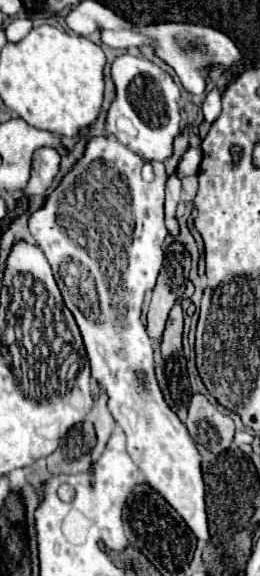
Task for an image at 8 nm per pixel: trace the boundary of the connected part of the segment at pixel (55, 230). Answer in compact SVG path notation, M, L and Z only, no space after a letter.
M113 135L93 137L85 149L83 159L49 195L45 207L29 217L29 231L45 253L49 265L53 267L53 275L61 289L65 305L69 307L81 329L93 381L109 393L109 411L115 417L117 425L125 429L127 453L143 471L145 483L185 519L195 537L201 541L209 541L201 455L185 423L181 423L181 419L173 411L163 411L163 407L169 405L165 403L155 379L151 339L141 325L143 297L147 289L155 287L155 279L163 265L163 241L167 237L163 209L167 181L165 167L159 161L151 161L155 181L147 183L141 177L143 165L145 159L129 151Z

